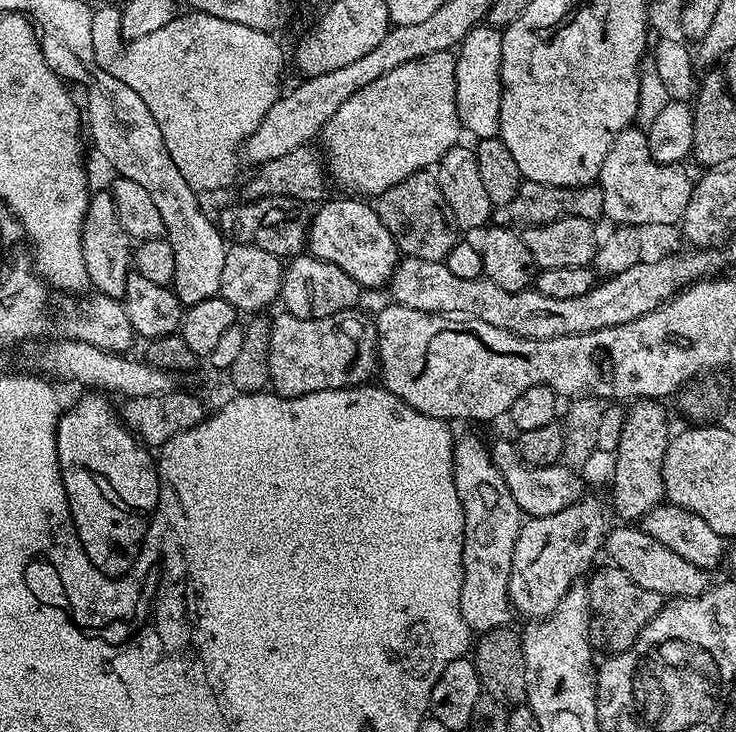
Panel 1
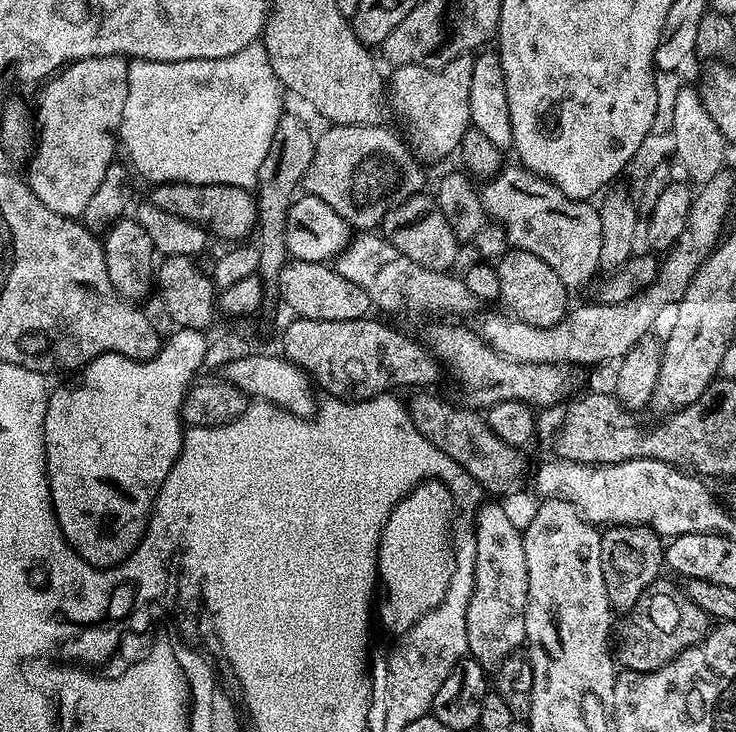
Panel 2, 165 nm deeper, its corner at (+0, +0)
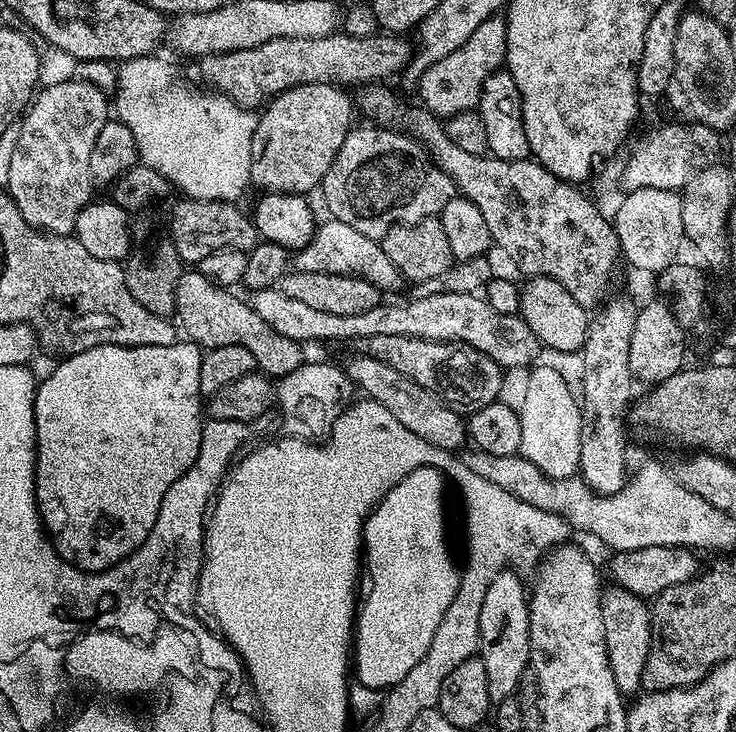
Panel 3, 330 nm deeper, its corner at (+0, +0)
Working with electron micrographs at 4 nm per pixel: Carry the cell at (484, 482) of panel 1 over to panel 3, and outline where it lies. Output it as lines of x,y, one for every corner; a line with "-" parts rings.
511,570
498,573
490,586
486,586
486,596
482,598
482,614
478,618
480,647
478,655
486,666
486,690
490,690
493,702
505,700
520,687
520,679
526,675
530,661
530,618
528,617
529,593
526,584

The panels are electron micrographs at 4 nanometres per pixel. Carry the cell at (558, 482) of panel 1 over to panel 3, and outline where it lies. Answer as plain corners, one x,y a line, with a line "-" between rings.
363,354
352,356
346,363
348,381
352,383
353,389
360,388
365,397
378,406
386,406
394,418
398,418
400,427
410,430
418,438
422,438
424,444
429,444
435,448
444,448
450,453
455,453
456,448
463,449
466,444
466,420
461,413
454,408
449,408
444,401
439,400
430,390
410,382
406,374
398,374
398,370
393,370
391,366
386,366
386,362
378,362
378,358
370,358

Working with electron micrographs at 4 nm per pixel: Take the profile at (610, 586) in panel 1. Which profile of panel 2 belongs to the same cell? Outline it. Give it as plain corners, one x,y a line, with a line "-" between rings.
667,578
655,580
642,594
640,603
627,613
625,620
628,621
618,628
618,660
630,672
657,672
675,656
700,643
710,631
708,613
702,610
702,606
694,606
687,591
683,587
675,588

